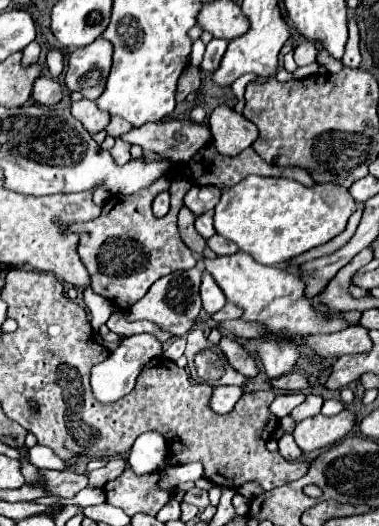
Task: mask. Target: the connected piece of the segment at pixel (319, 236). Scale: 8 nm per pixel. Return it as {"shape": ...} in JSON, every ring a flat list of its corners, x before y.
{"shape":[[250,175,230,189,222,189,216,205,214,229,236,243,262,265,286,263,344,231,348,217,356,209,350,193,340,185,304,187,294,179,266,179]]}

